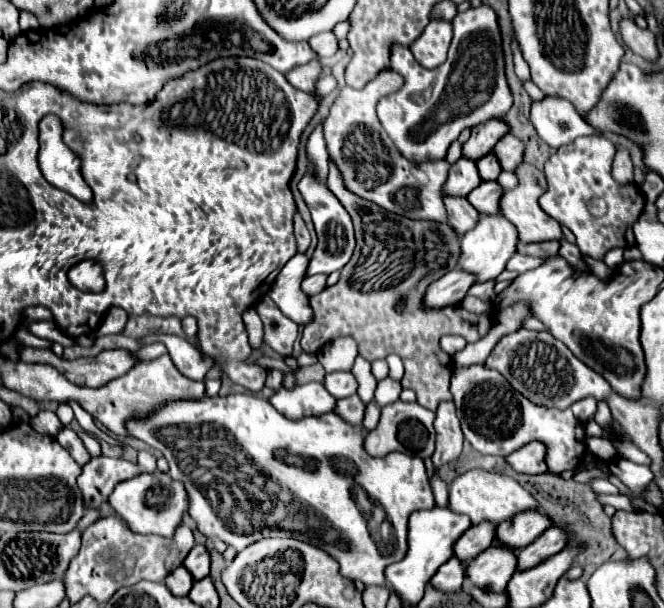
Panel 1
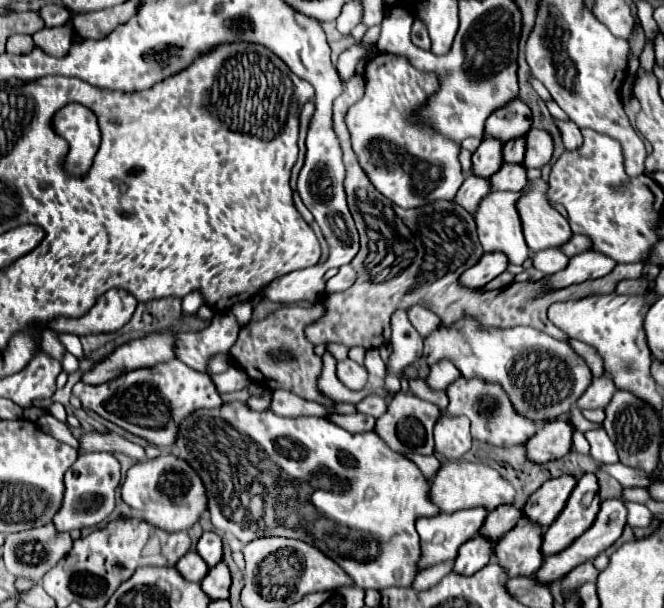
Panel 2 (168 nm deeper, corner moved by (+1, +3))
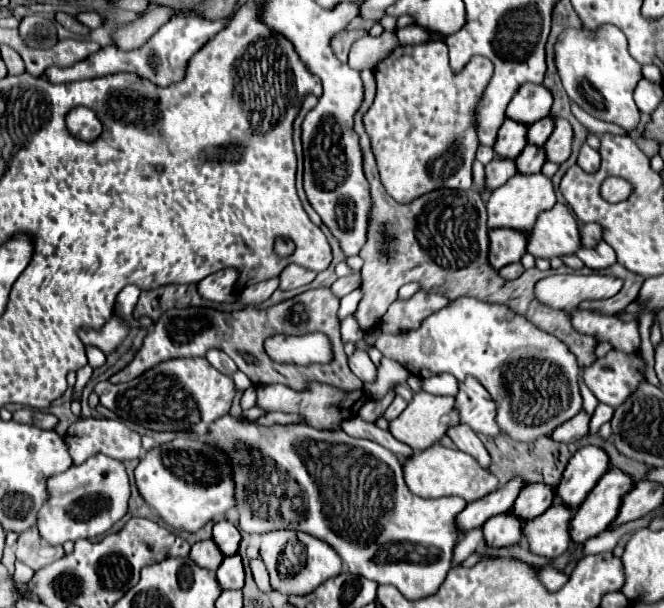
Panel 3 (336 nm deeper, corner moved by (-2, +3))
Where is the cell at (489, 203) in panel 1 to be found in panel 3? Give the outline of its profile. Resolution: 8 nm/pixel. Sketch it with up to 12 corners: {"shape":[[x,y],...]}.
{"shape":[[531,143],[517,157],[519,173],[539,173],[545,149]]}

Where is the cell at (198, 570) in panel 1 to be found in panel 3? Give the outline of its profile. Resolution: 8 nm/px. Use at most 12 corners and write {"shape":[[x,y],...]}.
{"shape":[[221,519],[213,527],[213,539],[223,555],[235,555],[241,533]]}

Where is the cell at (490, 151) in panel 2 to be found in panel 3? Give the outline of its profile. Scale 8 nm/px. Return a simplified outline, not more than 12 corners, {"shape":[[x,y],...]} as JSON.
{"shape":[[505,119],[495,151],[517,157],[525,143],[525,123]]}

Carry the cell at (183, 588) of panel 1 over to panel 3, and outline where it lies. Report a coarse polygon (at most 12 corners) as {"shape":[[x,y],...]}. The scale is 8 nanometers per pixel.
{"shape":[[213,539],[191,547],[191,559],[211,571],[223,561]]}

